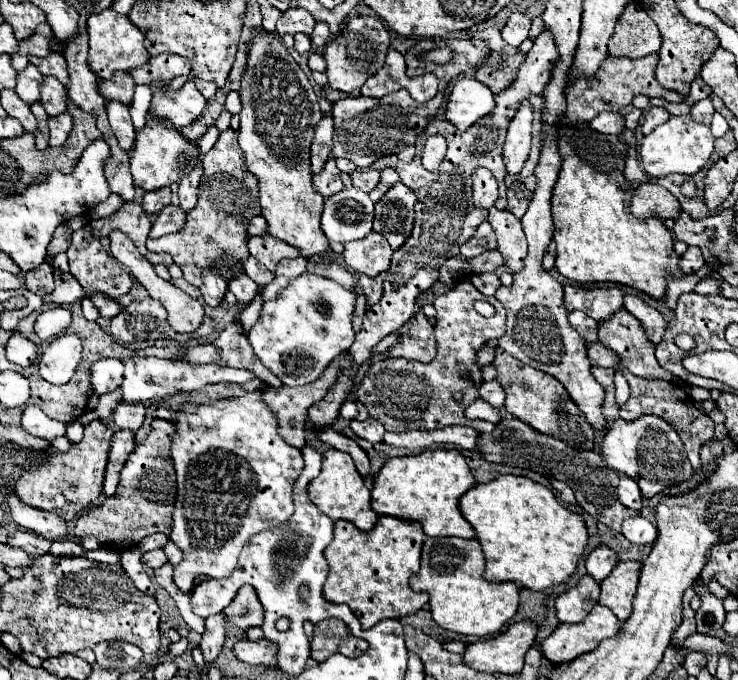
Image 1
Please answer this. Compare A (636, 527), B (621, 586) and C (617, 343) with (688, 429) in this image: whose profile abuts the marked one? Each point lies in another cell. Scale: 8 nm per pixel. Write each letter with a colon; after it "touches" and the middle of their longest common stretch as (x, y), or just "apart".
A: apart
B: apart
C: touches (643, 377)

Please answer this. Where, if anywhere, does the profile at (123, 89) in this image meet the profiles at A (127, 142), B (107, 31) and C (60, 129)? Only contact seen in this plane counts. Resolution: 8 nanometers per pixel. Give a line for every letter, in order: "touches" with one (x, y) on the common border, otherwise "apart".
A: touches (118, 101)
B: touches (113, 74)
C: apart

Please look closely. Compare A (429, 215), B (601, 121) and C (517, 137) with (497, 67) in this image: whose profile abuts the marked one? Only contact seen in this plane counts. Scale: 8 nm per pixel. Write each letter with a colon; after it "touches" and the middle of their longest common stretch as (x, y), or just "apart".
A: touches (514, 77)
B: apart
C: apart

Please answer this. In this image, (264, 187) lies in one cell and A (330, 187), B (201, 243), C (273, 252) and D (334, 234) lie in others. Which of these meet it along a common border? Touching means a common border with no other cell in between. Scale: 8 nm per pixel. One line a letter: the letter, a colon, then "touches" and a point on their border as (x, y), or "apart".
A: touches (316, 189)
B: touches (249, 172)
C: touches (285, 241)
D: touches (320, 223)

